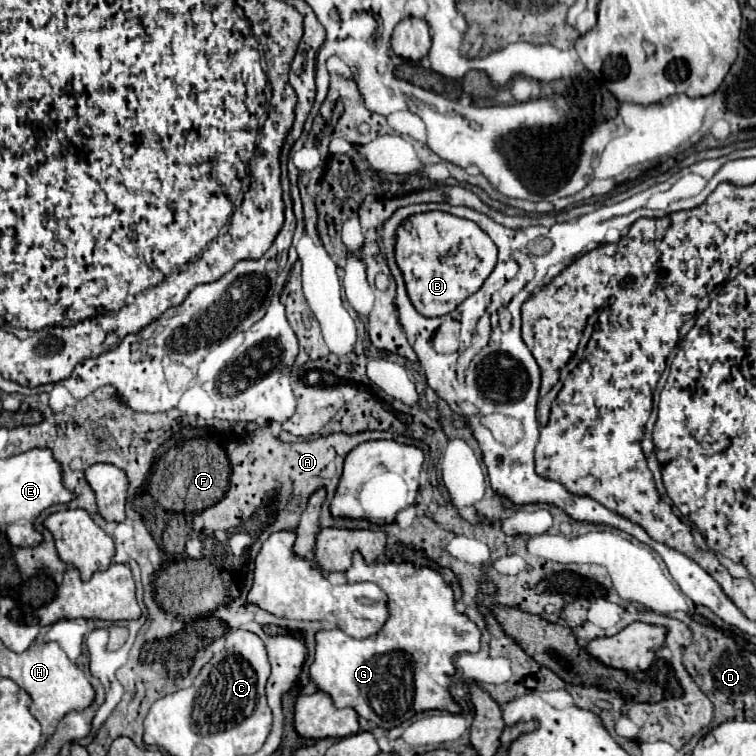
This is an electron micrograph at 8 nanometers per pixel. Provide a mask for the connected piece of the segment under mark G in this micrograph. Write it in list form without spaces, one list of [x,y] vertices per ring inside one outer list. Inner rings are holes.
[[[353,554],[353,564],[345,572],[347,582],[375,582],[387,594],[389,618],[385,626],[363,640],[347,636],[343,630],[321,630],[315,636],[315,660],[309,678],[329,694],[337,708],[353,708],[359,718],[391,730],[427,710],[459,712],[447,686],[455,674],[451,658],[457,652],[477,652],[481,632],[463,614],[457,614],[453,590],[439,572],[415,568],[413,564],[365,564],[361,554]]]

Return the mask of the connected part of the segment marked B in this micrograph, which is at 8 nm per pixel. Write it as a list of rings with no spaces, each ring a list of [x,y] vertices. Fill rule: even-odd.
[[[425,212],[399,226],[395,258],[415,310],[433,318],[453,312],[465,298],[483,286],[497,264],[497,248],[475,222],[445,212]],[[455,244],[459,252],[449,256],[449,248]]]

